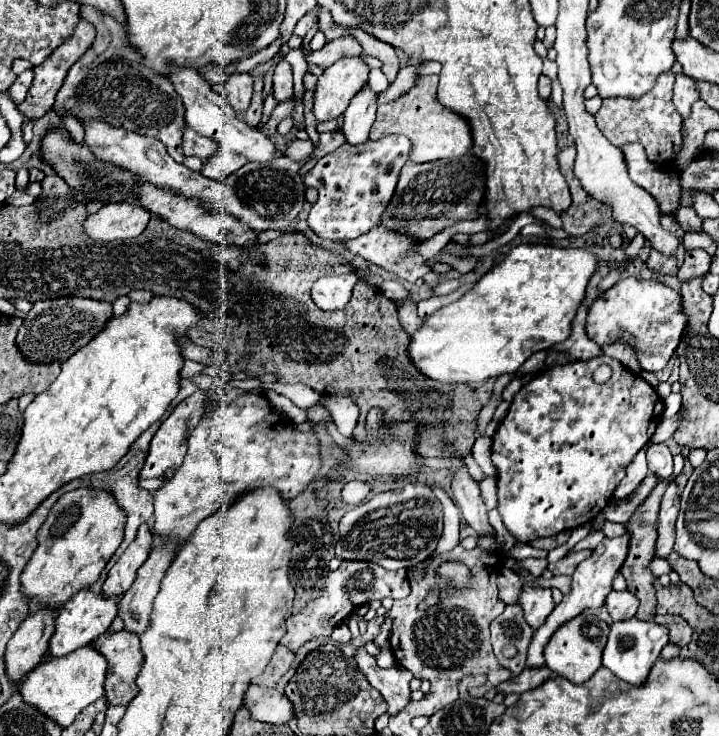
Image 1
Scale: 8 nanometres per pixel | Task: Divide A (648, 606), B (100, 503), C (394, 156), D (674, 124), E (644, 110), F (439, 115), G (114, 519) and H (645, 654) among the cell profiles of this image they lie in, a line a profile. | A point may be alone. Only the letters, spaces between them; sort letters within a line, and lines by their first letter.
A
B G
C
D E
F
H

